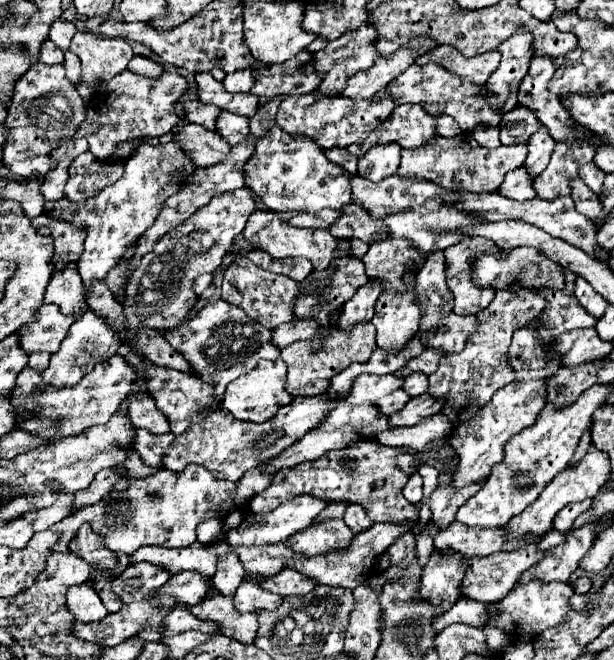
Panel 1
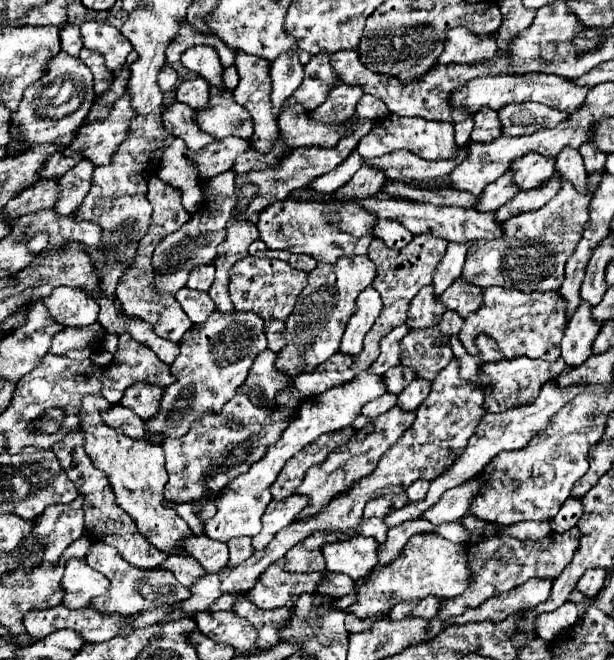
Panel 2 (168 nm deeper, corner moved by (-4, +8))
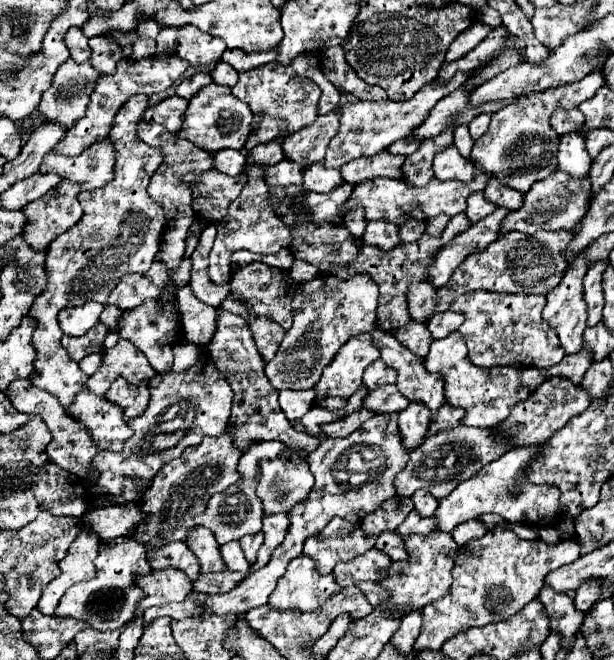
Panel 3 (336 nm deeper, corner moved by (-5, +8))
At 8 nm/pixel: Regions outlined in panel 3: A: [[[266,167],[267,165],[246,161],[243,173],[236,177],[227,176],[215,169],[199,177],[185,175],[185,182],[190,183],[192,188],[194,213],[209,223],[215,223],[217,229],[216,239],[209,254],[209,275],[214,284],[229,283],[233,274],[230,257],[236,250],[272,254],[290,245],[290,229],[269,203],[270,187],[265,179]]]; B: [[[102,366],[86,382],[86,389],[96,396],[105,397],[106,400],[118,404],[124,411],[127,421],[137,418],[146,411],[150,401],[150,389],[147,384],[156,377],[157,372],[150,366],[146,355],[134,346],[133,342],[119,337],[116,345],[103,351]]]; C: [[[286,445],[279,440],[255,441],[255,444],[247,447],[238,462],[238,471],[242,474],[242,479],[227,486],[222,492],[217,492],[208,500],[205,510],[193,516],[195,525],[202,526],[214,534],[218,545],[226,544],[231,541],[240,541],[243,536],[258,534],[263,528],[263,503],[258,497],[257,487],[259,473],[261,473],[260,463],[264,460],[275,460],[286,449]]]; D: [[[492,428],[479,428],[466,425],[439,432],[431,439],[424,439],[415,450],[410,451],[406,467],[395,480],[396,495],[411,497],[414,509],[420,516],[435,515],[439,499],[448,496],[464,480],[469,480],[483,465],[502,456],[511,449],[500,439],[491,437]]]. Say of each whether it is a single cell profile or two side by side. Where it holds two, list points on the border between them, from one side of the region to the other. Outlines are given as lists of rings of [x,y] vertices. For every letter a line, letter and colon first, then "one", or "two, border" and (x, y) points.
A: two, border (242, 173), (246, 176), (246, 179), (240, 192), (227, 207), (225, 215), (215, 223)
B: two, border (146, 385), (144, 383), (133, 384), (118, 377), (107, 388), (105, 396)
C: one
D: two, border (410, 496), (419, 488), (422, 488), (438, 499)

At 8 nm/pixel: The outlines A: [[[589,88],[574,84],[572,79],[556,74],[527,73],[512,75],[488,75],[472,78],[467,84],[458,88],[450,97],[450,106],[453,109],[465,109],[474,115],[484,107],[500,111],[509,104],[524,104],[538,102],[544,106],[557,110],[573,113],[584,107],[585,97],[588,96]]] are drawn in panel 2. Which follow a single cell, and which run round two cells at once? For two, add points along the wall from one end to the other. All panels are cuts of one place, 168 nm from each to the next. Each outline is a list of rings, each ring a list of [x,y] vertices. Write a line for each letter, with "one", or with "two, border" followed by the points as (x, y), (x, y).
A: one

